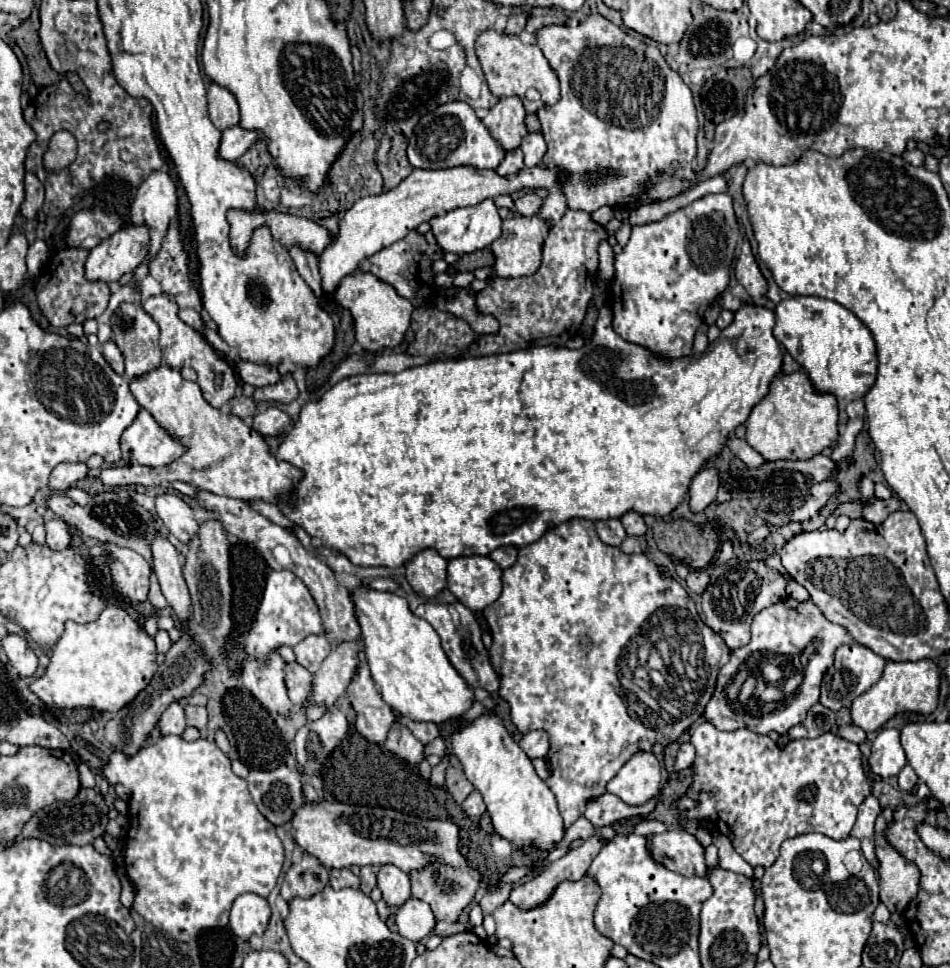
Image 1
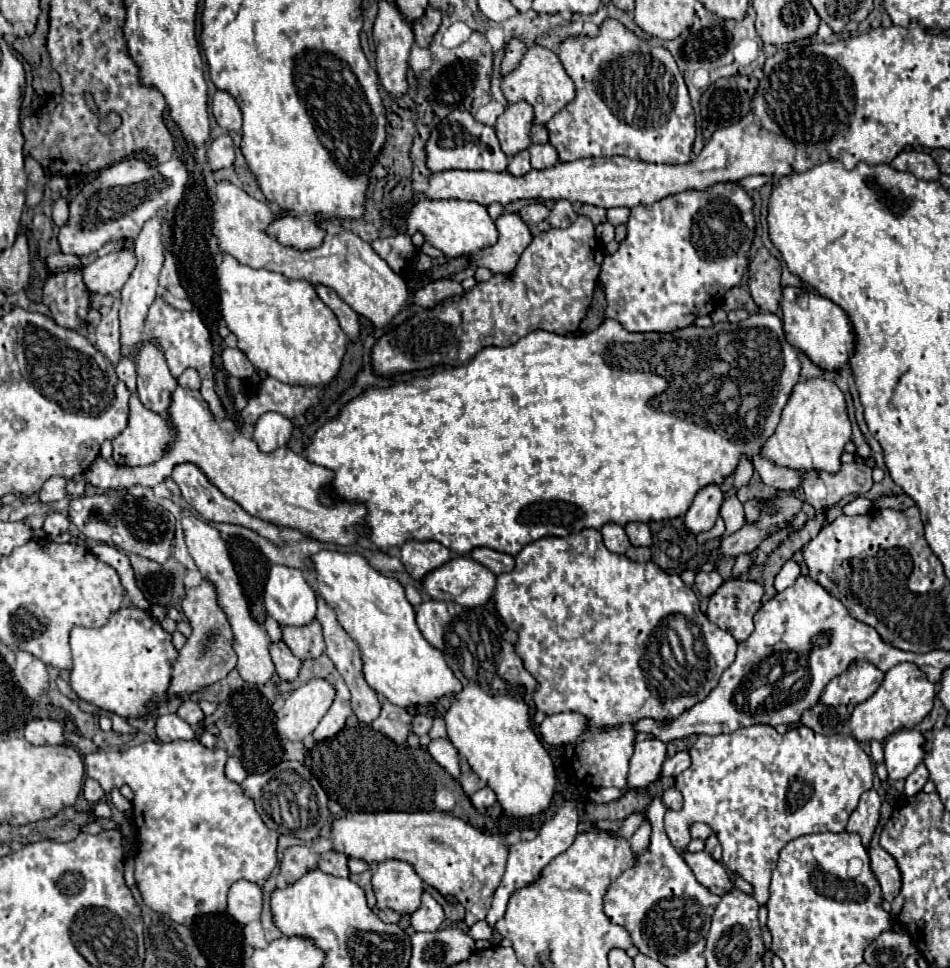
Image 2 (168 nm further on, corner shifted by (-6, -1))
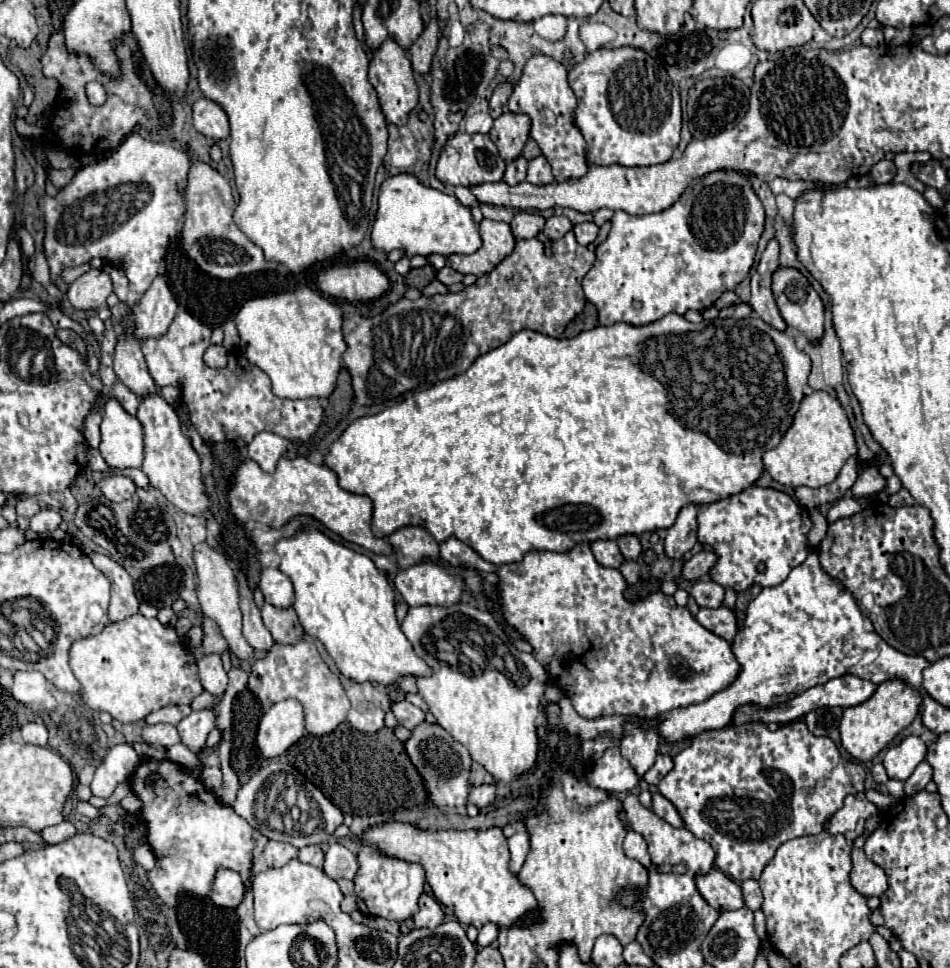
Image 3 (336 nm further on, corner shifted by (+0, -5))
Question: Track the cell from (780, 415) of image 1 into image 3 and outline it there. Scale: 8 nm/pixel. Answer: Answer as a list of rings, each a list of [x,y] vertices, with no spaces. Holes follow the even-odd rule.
[[[812,391],[800,401],[790,429],[784,433],[778,447],[766,451],[762,461],[766,473],[786,487],[822,487],[836,479],[848,457],[856,455],[856,441],[840,401],[826,391]]]

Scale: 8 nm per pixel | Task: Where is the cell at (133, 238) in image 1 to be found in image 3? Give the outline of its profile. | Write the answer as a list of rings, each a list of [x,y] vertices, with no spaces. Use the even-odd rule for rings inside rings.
[[[90,269],[68,287],[68,299],[76,309],[98,309],[112,293],[112,279],[102,269]]]

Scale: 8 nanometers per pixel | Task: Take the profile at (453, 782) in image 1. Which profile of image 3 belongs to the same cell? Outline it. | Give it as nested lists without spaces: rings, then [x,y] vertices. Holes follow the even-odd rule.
[[[474,763],[472,771],[470,771],[470,785],[478,785],[478,781],[486,781],[486,779],[488,779],[488,783],[492,783],[490,773],[486,773],[478,763]]]

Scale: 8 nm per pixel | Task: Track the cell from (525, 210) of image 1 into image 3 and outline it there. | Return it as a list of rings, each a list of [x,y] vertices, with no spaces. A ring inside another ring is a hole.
[[[518,211],[510,223],[512,233],[516,239],[530,239],[536,237],[542,227],[544,227],[544,217],[538,213],[526,213],[526,211]]]

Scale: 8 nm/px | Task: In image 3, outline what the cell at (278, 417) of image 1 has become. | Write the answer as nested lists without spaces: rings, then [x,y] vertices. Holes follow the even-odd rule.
[[[262,431],[248,445],[248,457],[254,459],[264,471],[272,473],[276,469],[278,459],[284,455],[288,441],[276,433]]]

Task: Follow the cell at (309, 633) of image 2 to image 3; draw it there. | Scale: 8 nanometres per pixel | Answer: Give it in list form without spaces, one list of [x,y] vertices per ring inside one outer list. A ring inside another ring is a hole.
[[[264,603],[262,619],[276,643],[294,645],[304,639],[304,629],[302,629],[298,615],[292,607],[290,609],[276,609],[276,607]]]

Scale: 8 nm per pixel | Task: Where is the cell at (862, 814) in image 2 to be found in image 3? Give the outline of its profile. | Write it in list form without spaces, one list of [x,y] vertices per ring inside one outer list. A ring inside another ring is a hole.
[[[864,793],[848,795],[842,809],[838,809],[830,817],[830,821],[826,825],[826,831],[832,833],[832,835],[836,835],[836,833],[846,835],[848,841],[854,841],[856,837],[862,835],[864,823],[874,811],[876,811],[876,807],[866,799]]]

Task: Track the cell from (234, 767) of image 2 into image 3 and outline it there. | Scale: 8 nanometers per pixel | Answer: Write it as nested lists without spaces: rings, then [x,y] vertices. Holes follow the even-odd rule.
[[[204,767],[202,769],[202,783],[206,785],[206,789],[216,791],[222,785],[222,771],[220,767]]]

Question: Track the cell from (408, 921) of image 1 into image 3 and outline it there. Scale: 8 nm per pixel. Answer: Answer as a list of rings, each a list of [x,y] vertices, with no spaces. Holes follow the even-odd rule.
[[[420,895],[420,911],[412,919],[414,919],[418,929],[424,929],[424,927],[434,929],[434,927],[438,927],[442,923],[444,913],[442,913],[442,909],[440,909],[440,905],[438,905],[438,901],[434,897]]]

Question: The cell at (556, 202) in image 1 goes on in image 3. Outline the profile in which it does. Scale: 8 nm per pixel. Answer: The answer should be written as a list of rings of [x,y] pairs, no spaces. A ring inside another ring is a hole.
[[[556,213],[556,215],[552,215],[550,219],[546,219],[544,235],[546,235],[548,239],[556,241],[556,239],[564,237],[564,235],[566,235],[570,229],[572,229],[572,223],[570,223],[570,219],[568,219],[566,215],[562,215],[562,213]]]

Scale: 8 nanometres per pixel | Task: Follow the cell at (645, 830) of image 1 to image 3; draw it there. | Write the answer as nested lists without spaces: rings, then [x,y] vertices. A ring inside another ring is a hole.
[[[628,831],[626,839],[624,839],[624,853],[630,859],[640,861],[644,867],[650,865],[650,855],[648,855],[648,849],[646,849],[646,841],[644,841],[642,835],[638,835],[634,831]]]

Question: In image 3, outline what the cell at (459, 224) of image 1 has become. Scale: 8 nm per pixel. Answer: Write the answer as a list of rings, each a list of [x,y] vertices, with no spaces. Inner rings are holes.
[[[396,175],[382,183],[380,195],[378,195],[378,213],[372,227],[372,245],[380,251],[392,251],[392,249],[404,249],[406,257],[414,255],[432,255],[440,253],[444,257],[450,257],[454,253],[474,253],[482,247],[482,237],[478,233],[478,225],[472,219],[472,213],[468,207],[460,205],[452,195],[444,195],[436,189],[424,187],[416,181],[412,175]]]

